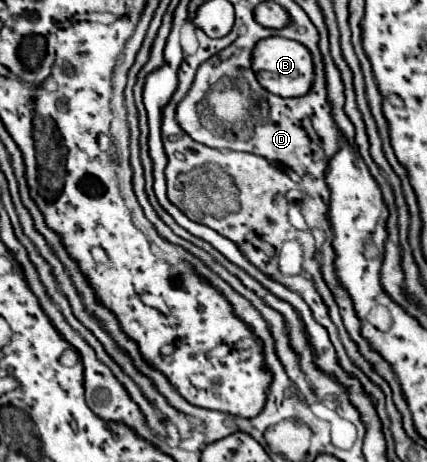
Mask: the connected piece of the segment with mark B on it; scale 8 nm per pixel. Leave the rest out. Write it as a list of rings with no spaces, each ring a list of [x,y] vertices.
[[[279,36],[265,38],[255,46],[253,70],[263,88],[267,88],[269,92],[283,96],[283,98],[305,96],[313,88],[313,80],[315,80],[315,66],[313,66],[311,52],[301,42],[289,40],[289,38],[279,38]]]

